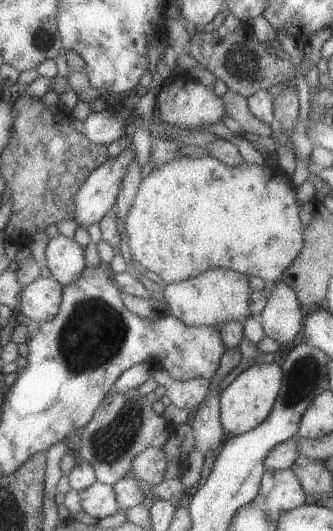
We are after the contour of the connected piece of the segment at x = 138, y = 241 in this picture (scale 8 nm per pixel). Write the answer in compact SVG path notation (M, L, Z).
M182 156L180 159L172 159L172 161L152 169L152 173L142 182L140 193L138 193L138 197L134 201L132 211L130 211L130 217L128 217L126 225L126 236L132 249L133 258L140 262L141 268L161 276L164 279L164 285L178 280L194 278L211 268L225 268L248 277L259 277L267 284L274 283L282 279L285 269L298 258L303 249L303 225L299 214L301 206L296 201L297 193L295 190L296 187L293 185L291 178L281 170L281 167L270 167L266 164L254 165L248 162L242 167L228 167L228 165L220 163L214 156Z

